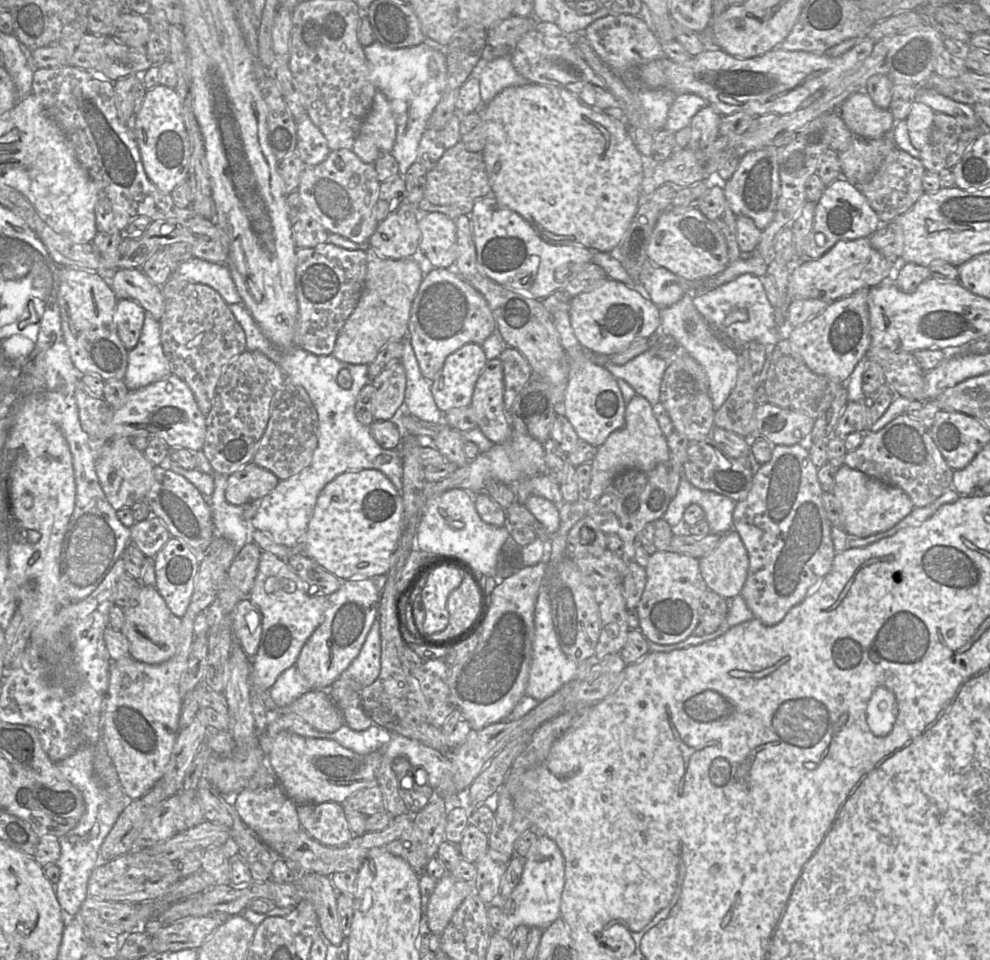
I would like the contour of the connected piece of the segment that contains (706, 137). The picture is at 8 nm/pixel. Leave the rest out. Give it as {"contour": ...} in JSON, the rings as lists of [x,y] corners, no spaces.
{"contour":[[[711,105],[698,111],[691,119],[691,136],[688,148],[693,151],[703,150],[719,136],[721,117]]]}

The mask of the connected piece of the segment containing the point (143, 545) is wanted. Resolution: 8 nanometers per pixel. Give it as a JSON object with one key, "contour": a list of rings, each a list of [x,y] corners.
{"contour":[[[153,514],[142,521],[135,522],[130,531],[131,542],[150,558],[154,558],[171,537],[160,518]]]}

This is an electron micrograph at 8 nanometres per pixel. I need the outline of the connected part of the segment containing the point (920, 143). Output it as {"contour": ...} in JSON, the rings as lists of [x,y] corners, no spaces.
{"contour":[[[915,101],[906,118],[910,141],[920,151],[930,141],[935,114],[931,107]]]}

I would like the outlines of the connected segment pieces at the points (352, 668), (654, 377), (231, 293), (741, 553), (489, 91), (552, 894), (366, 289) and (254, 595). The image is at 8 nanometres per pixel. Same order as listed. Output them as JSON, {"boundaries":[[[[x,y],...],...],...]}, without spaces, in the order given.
{"boundaries":[[[[377,617],[358,656],[352,661],[339,678],[352,679],[359,685],[366,687],[378,678],[380,671],[381,638],[380,623]]],[[[654,346],[623,365],[607,361],[610,355],[597,355],[588,349],[584,350],[616,379],[621,378],[627,382],[637,395],[643,396],[652,406],[660,402],[660,386],[669,361],[656,356]]],[[[192,257],[175,268],[171,277],[206,284],[216,290],[228,305],[242,303],[242,298],[226,264]]],[[[735,530],[723,534],[716,548],[699,559],[699,568],[709,590],[726,600],[740,595],[749,557],[739,534]]],[[[509,55],[483,62],[477,69],[480,81],[480,94],[483,105],[489,103],[507,87],[523,86],[529,83],[514,68]]],[[[544,834],[530,846],[524,858],[522,877],[511,895],[503,901],[503,925],[497,934],[510,939],[519,925],[545,929],[561,917],[562,894],[565,887],[565,862],[556,842]]],[[[370,246],[360,248],[365,251],[367,259],[363,291],[338,334],[332,355],[342,362],[368,365],[388,343],[407,338],[411,305],[423,273],[417,258],[387,259]]],[[[271,552],[261,553],[258,572],[249,594],[250,601],[262,615],[259,649],[250,661],[251,706],[258,732],[264,732],[271,719],[271,713],[265,709],[261,700],[261,693],[270,690],[280,674],[296,664],[304,644],[322,623],[329,606],[328,596],[308,594],[310,586],[291,570],[286,560]]]]}

